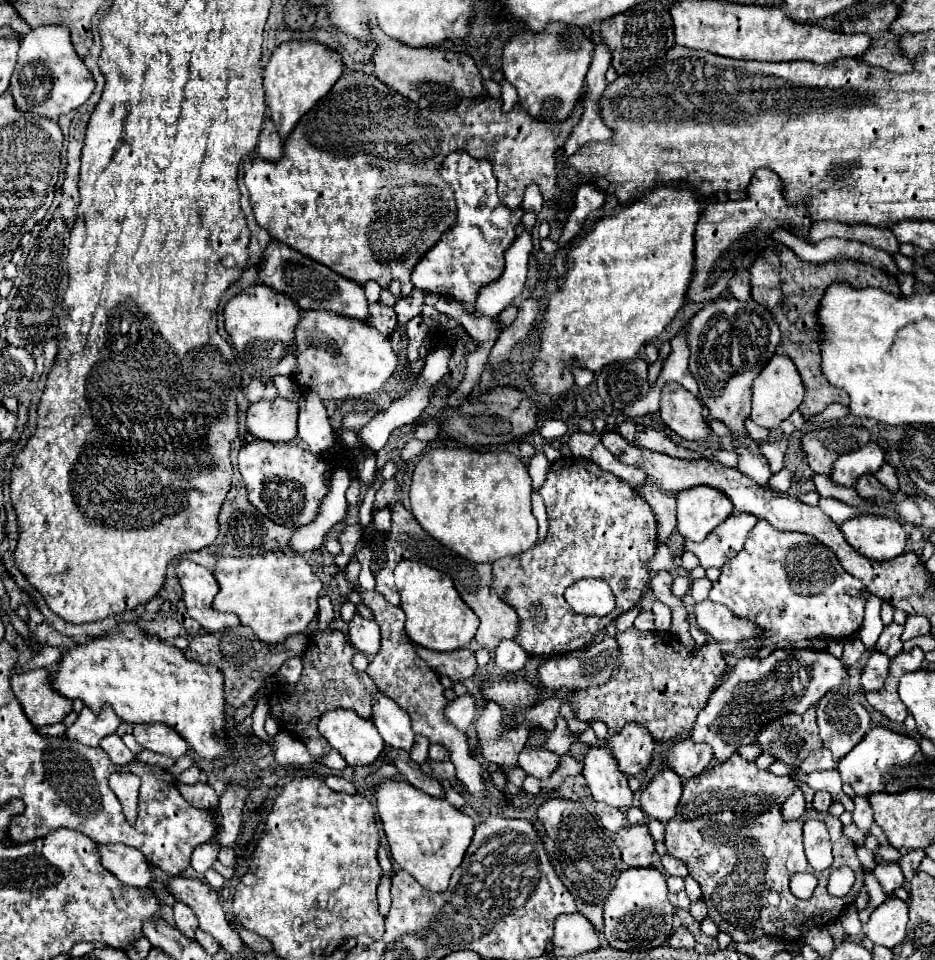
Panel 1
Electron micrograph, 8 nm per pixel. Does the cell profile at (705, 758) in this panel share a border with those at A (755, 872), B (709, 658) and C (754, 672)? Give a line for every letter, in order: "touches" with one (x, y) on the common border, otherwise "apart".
A: touches (700, 773)
B: touches (678, 741)
C: touches (706, 744)

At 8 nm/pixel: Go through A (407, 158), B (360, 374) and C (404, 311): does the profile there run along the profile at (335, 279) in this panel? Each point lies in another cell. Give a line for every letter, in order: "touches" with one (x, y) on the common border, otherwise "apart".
A: touches (318, 261)
B: touches (336, 313)
C: apart

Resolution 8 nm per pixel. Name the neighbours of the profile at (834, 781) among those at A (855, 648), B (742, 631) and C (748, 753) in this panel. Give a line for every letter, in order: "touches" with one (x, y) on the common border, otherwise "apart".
A: apart
B: apart
C: apart

